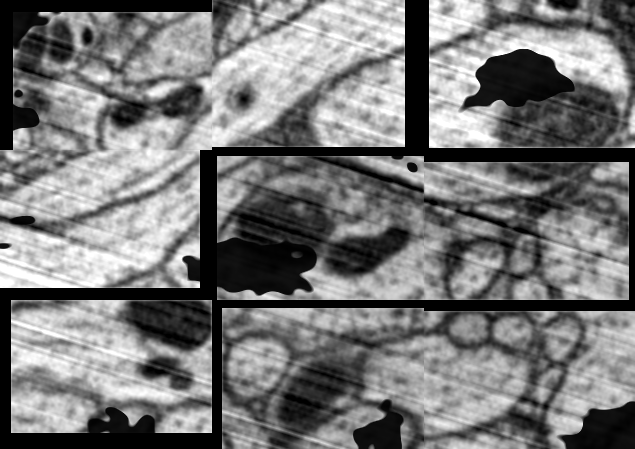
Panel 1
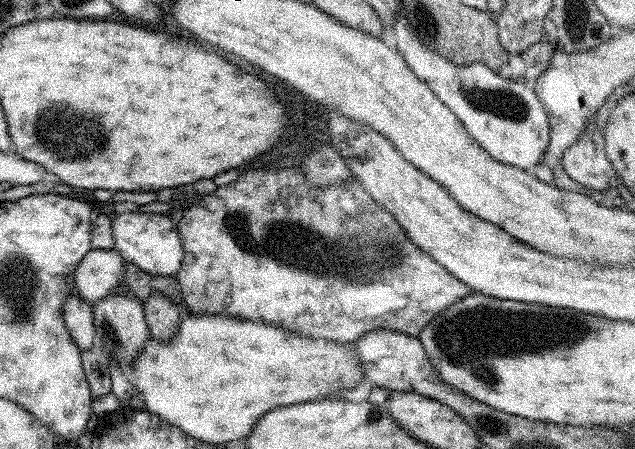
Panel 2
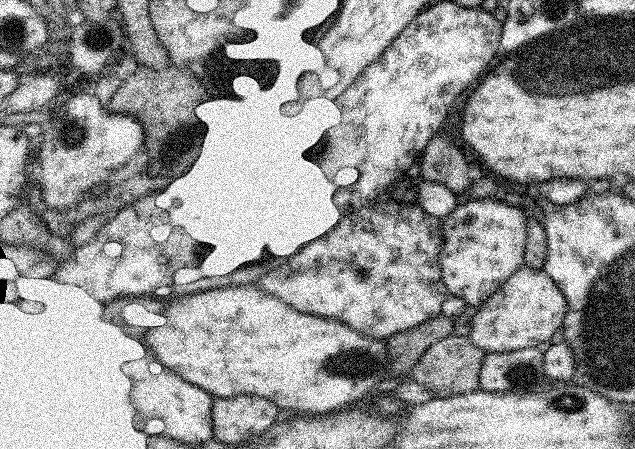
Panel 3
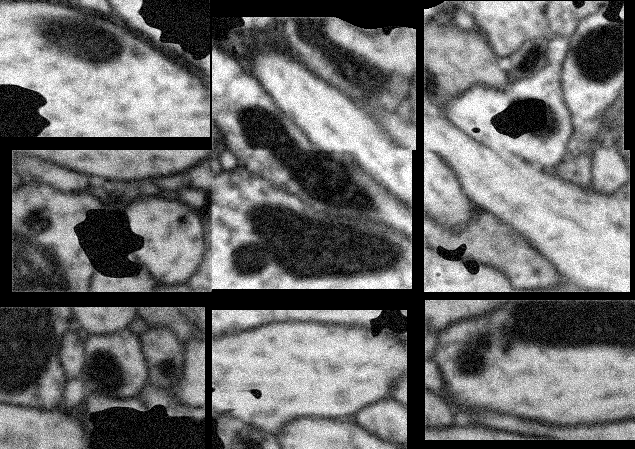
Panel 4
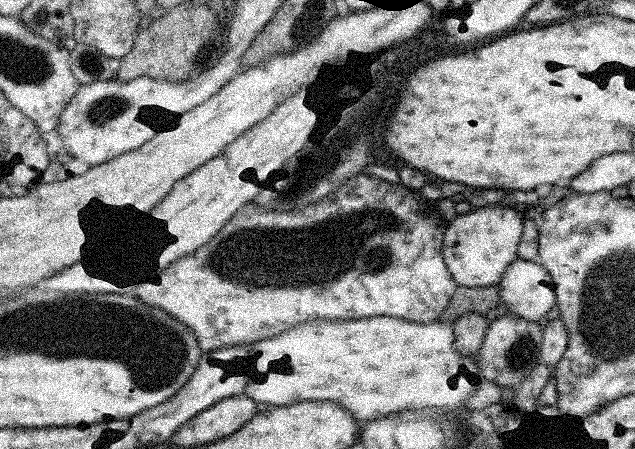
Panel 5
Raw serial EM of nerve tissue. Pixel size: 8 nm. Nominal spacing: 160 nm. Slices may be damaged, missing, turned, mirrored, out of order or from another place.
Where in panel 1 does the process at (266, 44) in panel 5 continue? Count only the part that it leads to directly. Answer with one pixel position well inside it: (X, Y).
(285, 8)

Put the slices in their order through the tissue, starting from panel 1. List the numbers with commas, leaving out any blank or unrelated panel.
1, 2, 5, 4, 3

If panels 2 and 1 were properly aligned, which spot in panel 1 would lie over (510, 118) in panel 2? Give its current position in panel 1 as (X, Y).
(127, 127)

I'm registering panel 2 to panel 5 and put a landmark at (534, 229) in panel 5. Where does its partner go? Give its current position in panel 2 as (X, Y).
(96, 223)

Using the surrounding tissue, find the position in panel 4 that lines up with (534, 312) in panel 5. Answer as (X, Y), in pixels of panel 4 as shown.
(93, 319)

